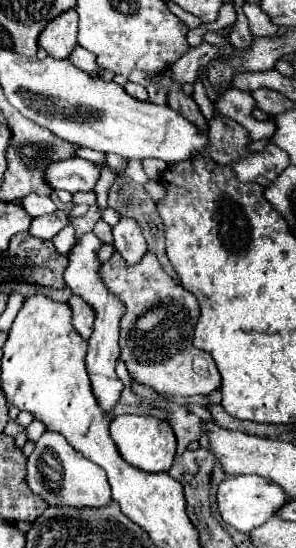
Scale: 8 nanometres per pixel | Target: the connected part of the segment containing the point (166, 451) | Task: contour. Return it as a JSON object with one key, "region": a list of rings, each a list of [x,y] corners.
{"region":[[[126,414],[118,416],[110,422],[110,436],[120,452],[120,456],[132,464],[134,468],[142,472],[168,472],[172,466],[172,460],[176,456],[176,438],[172,428],[154,416],[138,416],[138,414]]]}

